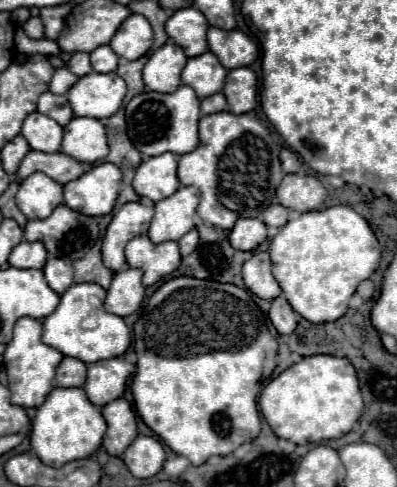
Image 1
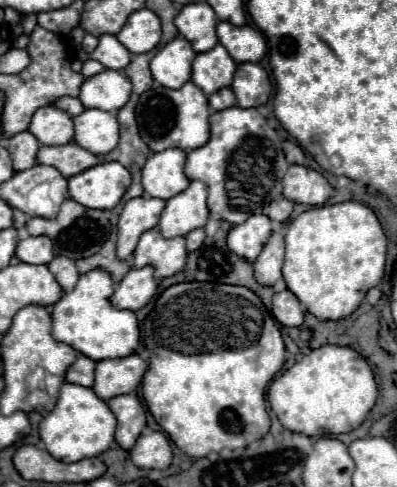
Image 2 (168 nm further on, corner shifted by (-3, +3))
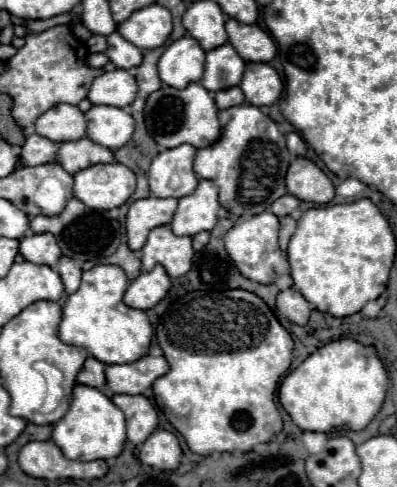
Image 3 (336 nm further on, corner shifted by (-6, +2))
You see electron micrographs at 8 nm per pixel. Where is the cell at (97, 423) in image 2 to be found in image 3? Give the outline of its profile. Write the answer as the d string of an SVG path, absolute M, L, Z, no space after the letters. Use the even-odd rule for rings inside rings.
M76 385L68 413L54 425L52 441L56 441L56 445L64 449L66 457L72 457L76 461L118 457L126 443L124 413L100 389L94 389L88 385Z

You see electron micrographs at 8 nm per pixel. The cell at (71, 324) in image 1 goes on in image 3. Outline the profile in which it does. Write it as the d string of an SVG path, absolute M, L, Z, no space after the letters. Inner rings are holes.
M96 265L82 275L82 285L68 297L62 307L62 323L58 337L64 343L88 349L102 363L132 363L148 355L152 341L152 325L146 311L124 305L124 293L130 281L118 265Z

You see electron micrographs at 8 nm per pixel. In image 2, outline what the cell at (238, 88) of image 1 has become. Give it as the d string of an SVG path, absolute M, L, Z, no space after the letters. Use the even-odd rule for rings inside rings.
M239 64L231 84L241 108L255 108L269 100L271 82L259 64Z

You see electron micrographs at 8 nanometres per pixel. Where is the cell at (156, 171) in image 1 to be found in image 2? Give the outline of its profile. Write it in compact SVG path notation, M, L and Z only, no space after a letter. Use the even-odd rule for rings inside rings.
M171 148L169 152L157 152L149 156L143 166L143 188L153 198L169 200L177 192L189 186L189 178L183 172L185 152Z

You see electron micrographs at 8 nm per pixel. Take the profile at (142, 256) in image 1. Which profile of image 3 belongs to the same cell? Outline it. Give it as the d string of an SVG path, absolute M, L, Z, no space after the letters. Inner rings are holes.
M162 225L150 231L142 247L142 269L152 271L154 265L164 265L170 277L180 277L190 271L192 257L192 237L178 237L168 225Z

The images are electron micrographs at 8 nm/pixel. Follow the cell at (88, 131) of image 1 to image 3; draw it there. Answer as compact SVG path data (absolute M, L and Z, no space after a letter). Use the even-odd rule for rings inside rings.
M94 105L86 113L88 137L112 151L126 145L134 133L134 119L126 109Z

